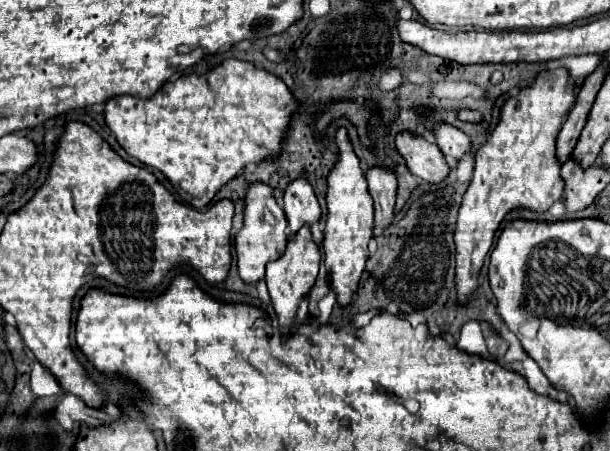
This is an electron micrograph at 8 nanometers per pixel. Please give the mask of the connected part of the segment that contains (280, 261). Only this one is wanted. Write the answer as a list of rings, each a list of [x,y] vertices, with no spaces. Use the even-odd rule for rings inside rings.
[[[305,224],[305,228],[301,228],[301,230],[297,232],[297,236],[291,236],[291,238],[289,238],[283,256],[267,264],[265,282],[267,282],[269,296],[271,296],[273,308],[275,308],[277,316],[279,316],[279,322],[281,322],[281,324],[291,324],[291,320],[295,318],[299,300],[311,290],[311,286],[313,286],[315,278],[317,278],[319,260],[321,260],[319,248],[317,248],[317,244],[313,242],[309,224]]]

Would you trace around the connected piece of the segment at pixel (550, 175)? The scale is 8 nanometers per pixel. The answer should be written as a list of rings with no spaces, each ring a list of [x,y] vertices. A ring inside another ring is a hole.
[[[567,68],[545,70],[535,76],[529,86],[523,86],[517,96],[511,96],[501,106],[501,116],[485,146],[475,154],[475,172],[463,196],[455,246],[457,246],[457,300],[465,302],[477,288],[477,276],[483,258],[493,244],[493,236],[505,214],[525,206],[539,212],[551,208],[563,196],[561,162],[557,160],[555,140],[561,124],[575,104],[577,84],[571,82]]]

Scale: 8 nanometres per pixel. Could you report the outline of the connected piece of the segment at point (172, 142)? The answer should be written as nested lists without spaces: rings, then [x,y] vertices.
[[[227,58],[203,74],[183,74],[181,78],[167,82],[161,92],[151,98],[109,98],[105,102],[103,116],[109,130],[129,156],[137,158],[145,166],[161,170],[171,180],[171,184],[191,194],[191,206],[203,208],[227,180],[243,172],[247,162],[261,162],[263,158],[277,156],[281,152],[281,138],[295,108],[297,102],[281,78],[267,70],[255,68],[251,62]]]

